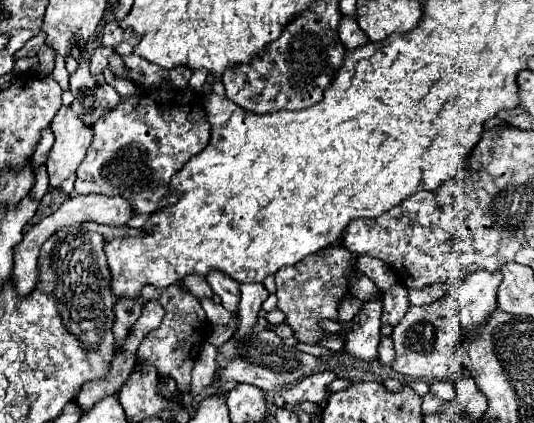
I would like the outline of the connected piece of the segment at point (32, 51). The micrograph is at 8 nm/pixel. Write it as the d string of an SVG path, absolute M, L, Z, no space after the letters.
M40 32L40 34L34 36L32 40L28 40L28 42L24 44L24 48L18 52L18 56L36 56L42 44L44 44L44 32Z

